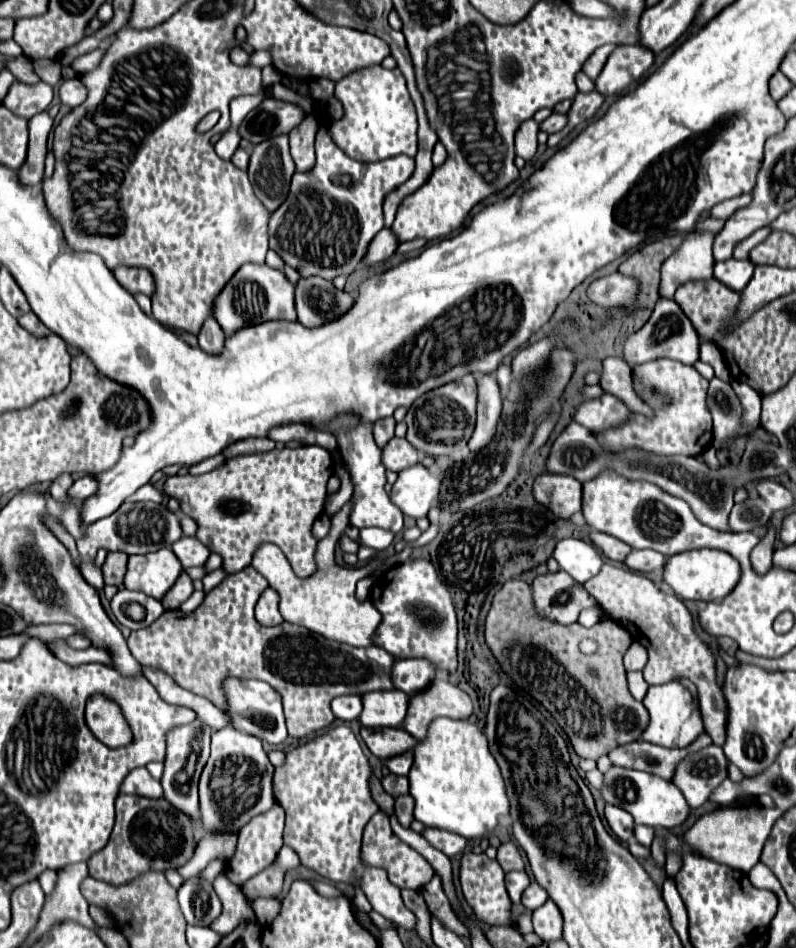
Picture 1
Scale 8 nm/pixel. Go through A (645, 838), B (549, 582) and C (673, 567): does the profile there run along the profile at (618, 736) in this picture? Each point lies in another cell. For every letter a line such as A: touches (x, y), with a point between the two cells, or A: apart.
A: apart
B: touches (545, 617)
C: apart

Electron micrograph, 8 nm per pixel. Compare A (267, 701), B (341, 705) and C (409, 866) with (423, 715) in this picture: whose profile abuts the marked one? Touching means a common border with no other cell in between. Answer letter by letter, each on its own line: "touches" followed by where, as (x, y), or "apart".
A: apart
B: apart
C: apart

